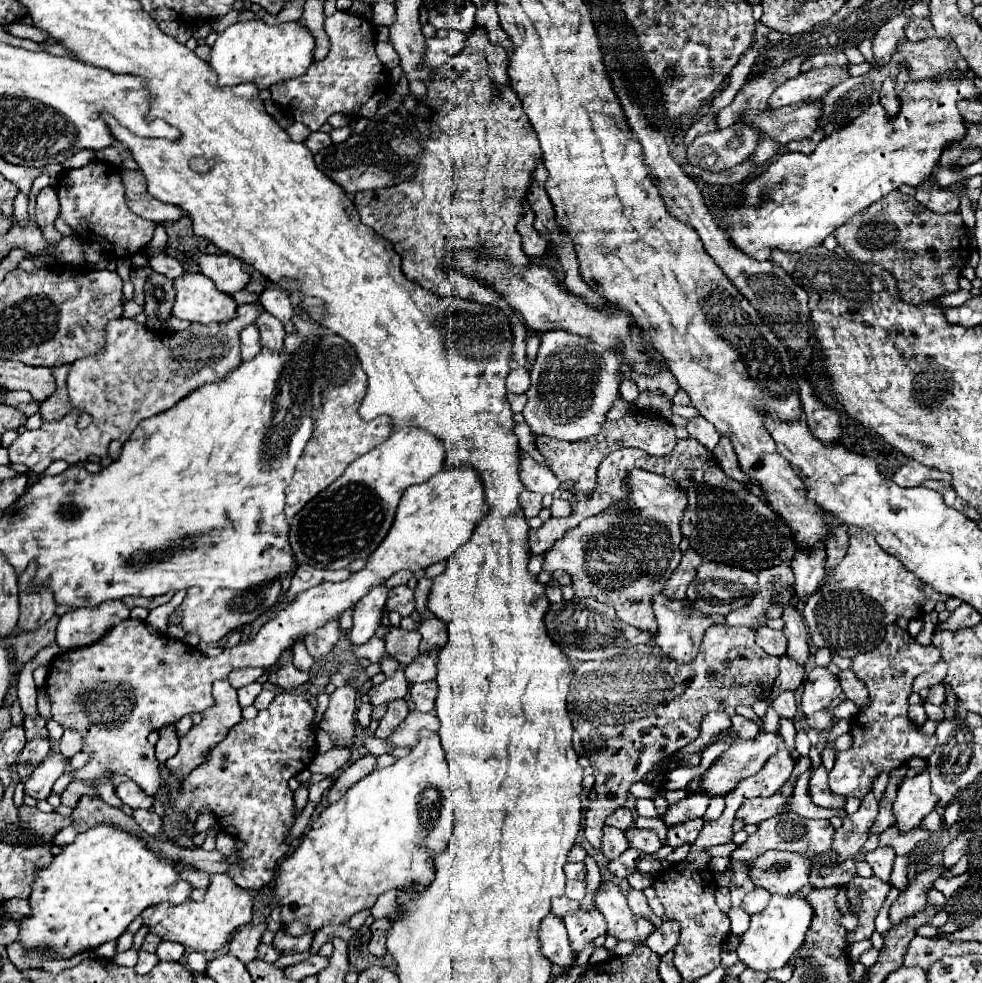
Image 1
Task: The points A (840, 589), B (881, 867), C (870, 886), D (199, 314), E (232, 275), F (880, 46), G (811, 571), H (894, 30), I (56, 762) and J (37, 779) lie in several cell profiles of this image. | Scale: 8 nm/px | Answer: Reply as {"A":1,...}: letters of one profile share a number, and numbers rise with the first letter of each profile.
{"A":1,"B":2,"C":3,"D":4,"E":5,"F":6,"G":7,"H":6,"I":8,"J":8}

